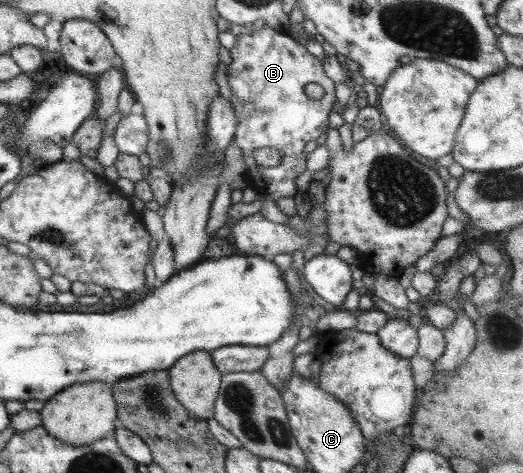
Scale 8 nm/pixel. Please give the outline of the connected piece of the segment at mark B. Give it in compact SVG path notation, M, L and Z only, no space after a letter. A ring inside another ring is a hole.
M264 25L257 31L240 34L229 53L231 63L225 67L231 88L228 103L237 121L233 145L243 153L247 186L273 202L293 197L297 192L295 178L305 170L303 147L328 129L329 111L336 101L334 84L325 76L320 61L305 46L271 26ZM307 83L321 86L323 96L308 99L304 93ZM264 147L275 149L281 155L277 166L265 168L255 162L251 150Z

